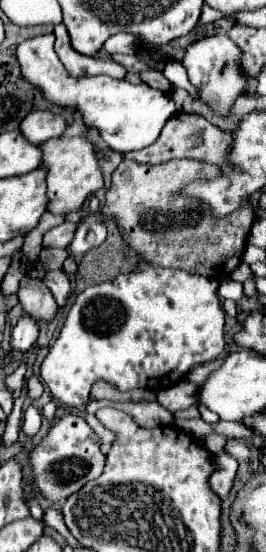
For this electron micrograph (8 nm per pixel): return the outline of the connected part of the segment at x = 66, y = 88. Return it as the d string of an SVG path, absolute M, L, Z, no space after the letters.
M53 33L31 37L17 47L17 59L21 65L23 77L39 87L45 97L57 105L67 109L79 109L83 113L83 121L87 127L99 129L103 141L119 153L129 153L135 149L149 147L161 133L165 121L175 113L175 103L169 95L159 89L151 89L145 83L131 85L129 81L111 79L105 75L99 77L81 77L73 79L61 65L55 49L53 49Z

